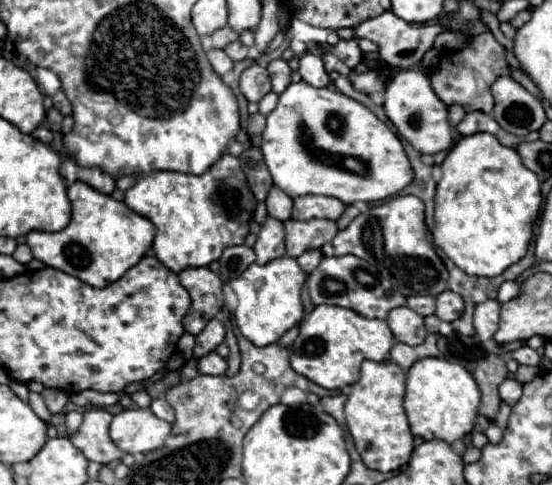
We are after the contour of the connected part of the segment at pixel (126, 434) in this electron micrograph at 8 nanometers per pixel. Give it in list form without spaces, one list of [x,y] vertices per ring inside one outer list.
[[[126,408],[110,424],[114,444],[128,454],[152,452],[164,444],[172,424],[158,418],[150,408]]]

